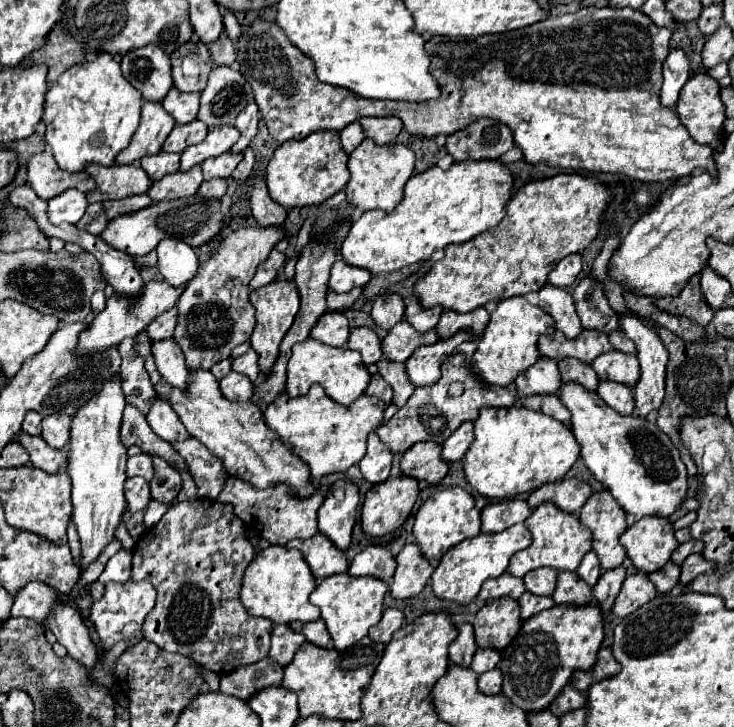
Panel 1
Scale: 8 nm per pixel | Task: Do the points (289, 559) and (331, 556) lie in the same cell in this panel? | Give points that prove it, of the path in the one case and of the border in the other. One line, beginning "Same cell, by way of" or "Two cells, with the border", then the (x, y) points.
Two cells, with the border (285, 546), (289, 549), (298, 549), (304, 555), (304, 560), (308, 563), (312, 574), (318, 582)

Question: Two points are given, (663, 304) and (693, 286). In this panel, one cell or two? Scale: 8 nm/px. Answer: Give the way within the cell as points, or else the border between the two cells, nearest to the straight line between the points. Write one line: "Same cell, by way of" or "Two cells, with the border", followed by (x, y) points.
Same cell, by way of (677, 302)

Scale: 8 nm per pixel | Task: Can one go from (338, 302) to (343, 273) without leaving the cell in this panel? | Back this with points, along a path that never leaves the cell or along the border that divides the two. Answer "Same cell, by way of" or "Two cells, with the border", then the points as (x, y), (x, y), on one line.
Two cells, with the border (329, 291), (334, 291), (336, 294), (343, 294), (346, 292), (350, 292), (352, 288), (363, 287)

